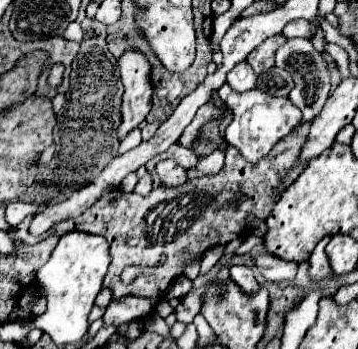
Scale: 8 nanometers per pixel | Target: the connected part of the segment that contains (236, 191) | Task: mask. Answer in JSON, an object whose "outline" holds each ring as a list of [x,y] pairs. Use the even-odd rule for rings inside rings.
{"outline":[[[303,122],[303,124],[301,124],[301,126],[299,126],[299,128],[297,128],[297,130],[293,130],[293,134],[289,134],[289,136],[287,136],[287,138],[285,138],[285,140],[281,140],[281,142],[279,142],[279,144],[277,144],[277,146],[275,146],[275,148],[273,148],[273,152],[271,152],[271,154],[269,154],[269,158],[265,158],[265,160],[261,160],[261,162],[259,162],[259,164],[249,164],[249,162],[247,162],[247,160],[245,160],[245,158],[243,158],[243,156],[241,156],[241,154],[239,154],[239,152],[237,152],[237,150],[235,150],[235,148],[229,148],[229,150],[227,150],[227,158],[225,158],[225,166],[223,166],[223,168],[221,168],[221,172],[217,172],[217,174],[213,174],[213,176],[199,176],[199,178],[193,178],[193,180],[189,180],[189,182],[187,182],[187,184],[183,184],[183,186],[177,186],[177,188],[167,188],[167,187],[161,185],[158,177],[154,173],[154,167],[156,167],[156,164],[159,162],[159,160],[163,160],[163,158],[173,158],[173,160],[175,160],[175,162],[179,162],[179,164],[181,164],[181,166],[183,166],[183,168],[187,168],[187,170],[191,170],[191,168],[195,168],[195,166],[197,166],[197,162],[199,162],[199,158],[197,158],[197,156],[195,156],[195,152],[193,152],[193,150],[191,150],[191,148],[185,148],[185,146],[181,146],[181,144],[173,144],[173,148],[167,148],[167,150],[165,150],[165,152],[161,152],[161,154],[158,154],[157,156],[153,157],[145,165],[148,173],[152,174],[152,177],[154,178],[153,179],[153,188],[152,188],[151,192],[149,193],[149,196],[145,196],[145,198],[141,198],[141,196],[137,196],[137,194],[121,194],[121,192],[119,192],[119,190],[113,190],[113,192],[109,192],[109,194],[105,194],[105,196],[101,196],[101,200],[97,200],[97,204],[93,204],[93,206],[91,206],[91,208],[87,208],[87,210],[85,210],[85,212],[83,212],[83,214],[81,214],[81,216],[77,216],[77,218],[73,218],[73,220],[65,220],[65,222],[61,222],[61,224],[55,224],[55,226],[53,226],[53,228],[51,228],[49,231],[47,231],[45,234],[43,234],[43,236],[31,236],[31,234],[29,234],[29,225],[30,225],[32,219],[34,218],[34,215],[29,215],[21,222],[21,226],[19,226],[19,228],[17,228],[17,238],[21,238],[21,240],[25,240],[25,242],[31,242],[31,244],[35,244],[35,242],[41,242],[41,240],[43,240],[43,238],[47,238],[47,236],[49,236],[49,234],[59,234],[59,236],[63,236],[63,234],[65,234],[65,232],[71,232],[71,230],[81,230],[81,232],[89,232],[89,234],[101,234],[101,236],[105,236],[105,238],[107,238],[107,240],[109,240],[109,244],[111,244],[111,266],[109,266],[109,270],[107,270],[107,276],[105,276],[105,284],[103,284],[103,288],[111,288],[111,290],[113,290],[113,298],[117,298],[117,296],[119,296],[119,298],[121,298],[121,296],[125,296],[125,294],[131,294],[131,296],[139,296],[139,298],[149,298],[149,300],[153,300],[153,302],[159,302],[159,300],[161,300],[161,298],[163,298],[163,296],[165,296],[165,292],[167,292],[167,290],[169,290],[169,286],[171,286],[171,284],[173,284],[173,280],[175,280],[175,278],[179,278],[179,276],[181,276],[181,274],[183,274],[183,266],[185,266],[185,256],[183,256],[183,254],[181,254],[181,252],[185,252],[185,254],[187,254],[187,258],[189,258],[189,262],[197,262],[197,260],[201,260],[201,258],[203,258],[203,254],[205,254],[205,252],[207,252],[207,250],[211,250],[211,248],[217,248],[217,246],[225,246],[225,244],[229,244],[229,242],[231,242],[231,240],[237,240],[237,238],[241,238],[241,236],[245,236],[245,232],[247,232],[247,230],[249,230],[249,224],[247,224],[247,216],[253,216],[253,218],[255,218],[255,220],[261,220],[261,222],[265,222],[265,220],[267,220],[267,216],[269,216],[269,214],[271,214],[271,208],[273,208],[273,206],[275,206],[275,204],[277,204],[277,200],[279,200],[279,196],[281,196],[281,194],[283,194],[283,192],[285,192],[285,190],[287,190],[287,188],[289,188],[289,186],[291,186],[291,184],[293,184],[293,180],[297,180],[297,176],[299,176],[299,174],[301,174],[301,170],[303,170],[303,168],[293,168],[293,164],[297,164],[297,156],[299,156],[299,154],[301,154],[301,148],[303,148],[303,146],[305,146],[305,136],[309,136],[309,124],[311,124],[311,122]],[[281,176],[285,176],[285,186],[287,186],[287,188],[277,188],[277,184],[281,184]],[[161,256],[167,256],[167,258],[165,258],[165,264],[161,264],[161,268],[157,268],[157,270],[153,270],[153,272],[145,272],[145,274],[143,274],[143,276],[139,276],[139,278],[137,278],[137,280],[135,280],[135,282],[133,282],[133,284],[123,284],[123,282],[121,282],[121,278],[119,278],[119,274],[121,274],[121,270],[123,270],[123,268],[125,268],[125,266],[127,266],[127,264],[141,264],[141,266],[149,266],[149,264],[155,264],[155,262],[159,262],[159,260],[161,260]]]}

